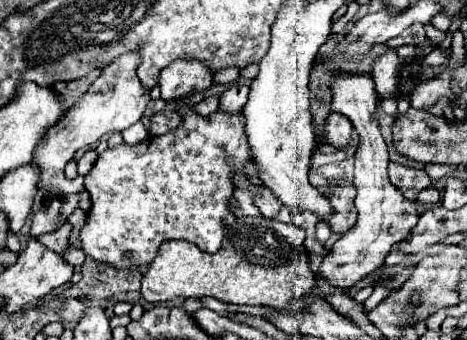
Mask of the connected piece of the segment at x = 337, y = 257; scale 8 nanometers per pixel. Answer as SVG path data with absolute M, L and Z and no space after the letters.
M335 74L331 80L331 110L347 116L357 134L359 134L359 146L355 152L355 208L359 212L357 224L347 230L331 248L331 252L323 258L321 268L317 270L321 276L325 276L335 286L353 286L373 270L377 270L385 256L389 254L391 246L399 242L401 238L409 236L409 230L417 224L417 204L411 204L399 188L395 188L387 176L387 144L383 142L375 108L377 108L377 90L375 82L369 74Z

